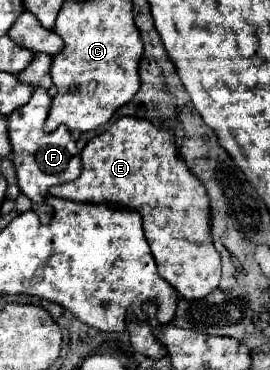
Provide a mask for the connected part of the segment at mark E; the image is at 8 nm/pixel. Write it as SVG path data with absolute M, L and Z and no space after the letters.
M121 118L107 132L89 140L89 144L81 152L83 170L77 180L51 186L49 194L65 200L77 202L115 202L137 210L143 216L145 238L149 240L151 254L157 262L159 276L167 280L185 300L199 300L211 294L221 280L221 258L213 246L209 234L209 198L205 188L197 182L197 178L189 172L183 160L179 160L173 134L167 128L159 128L141 118Z

